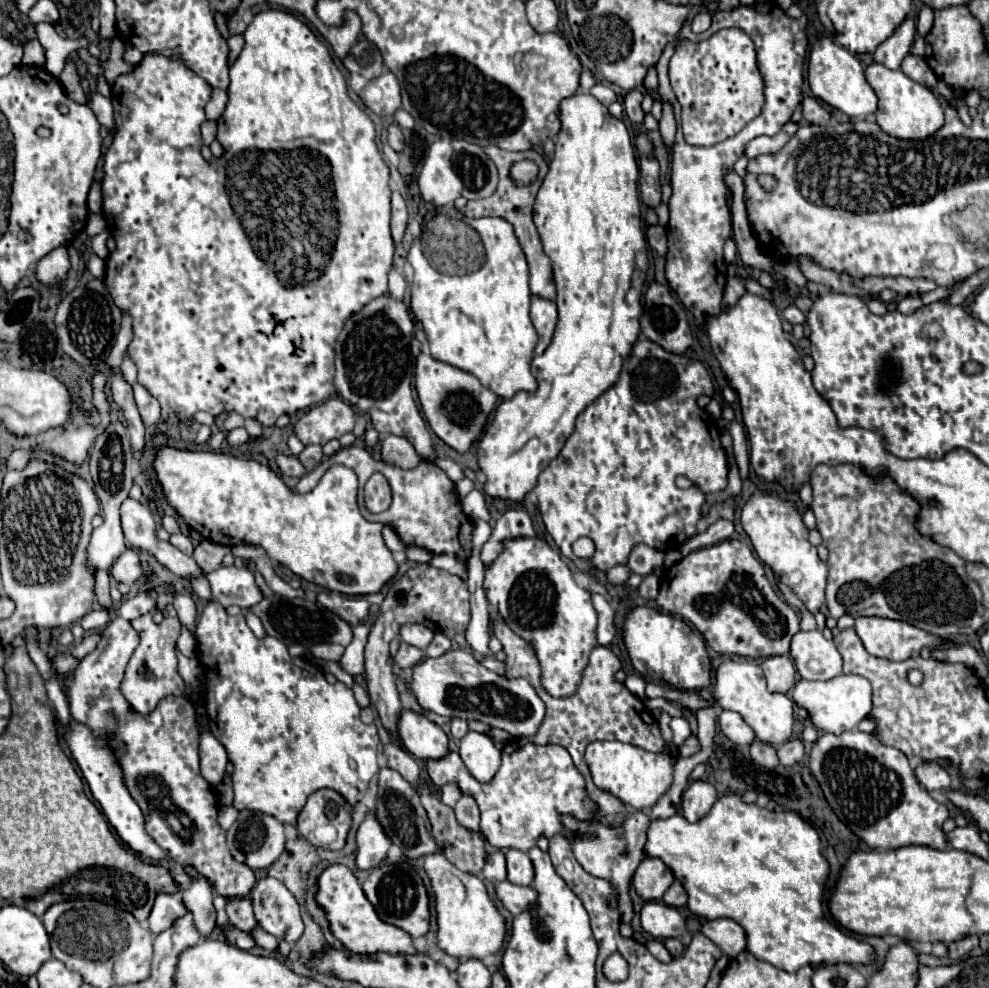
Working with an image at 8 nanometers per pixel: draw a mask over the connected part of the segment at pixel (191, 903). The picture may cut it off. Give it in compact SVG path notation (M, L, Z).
M185 868L195 880L183 892L183 904L193 914L193 922L197 932L207 938L215 930L215 908L213 908L213 892L205 878L199 878L195 868Z

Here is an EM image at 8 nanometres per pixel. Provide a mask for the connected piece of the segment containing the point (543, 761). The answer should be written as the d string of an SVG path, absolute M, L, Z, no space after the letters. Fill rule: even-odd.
M511 738L503 748L503 762L501 762L501 768L497 770L491 784L479 784L467 772L465 764L457 752L449 752L445 758L441 758L437 762L429 760L427 762L427 774L437 788L445 786L447 782L457 782L463 794L475 796L479 810L481 810L481 832L483 832L483 836L487 836L487 842L495 848L517 848L521 852L529 852L529 848L533 848L537 844L539 836L551 838L553 834L559 834L559 832L565 836L571 836L563 828L559 814L573 814L579 820L595 818L595 804L591 804L591 800L585 794L583 776L577 772L569 752L563 746L555 746L555 744L535 746L525 738Z

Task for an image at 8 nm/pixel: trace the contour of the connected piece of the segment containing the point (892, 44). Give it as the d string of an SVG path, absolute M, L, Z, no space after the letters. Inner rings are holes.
M909 14L899 28L889 36L877 50L875 50L875 60L883 62L887 68L899 68L901 60L909 54L911 44L915 40L915 18Z

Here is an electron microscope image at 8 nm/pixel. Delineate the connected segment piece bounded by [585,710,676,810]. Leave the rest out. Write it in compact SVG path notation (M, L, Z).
M662 710L657 720L661 734L666 743L663 754L651 754L631 744L623 744L619 740L613 742L593 742L587 746L585 760L591 770L593 782L597 788L611 792L615 798L619 798L623 804L633 806L635 810L653 808L657 800L669 790L673 782L673 764L676 762L676 747L672 742L672 731L670 729L671 716Z

